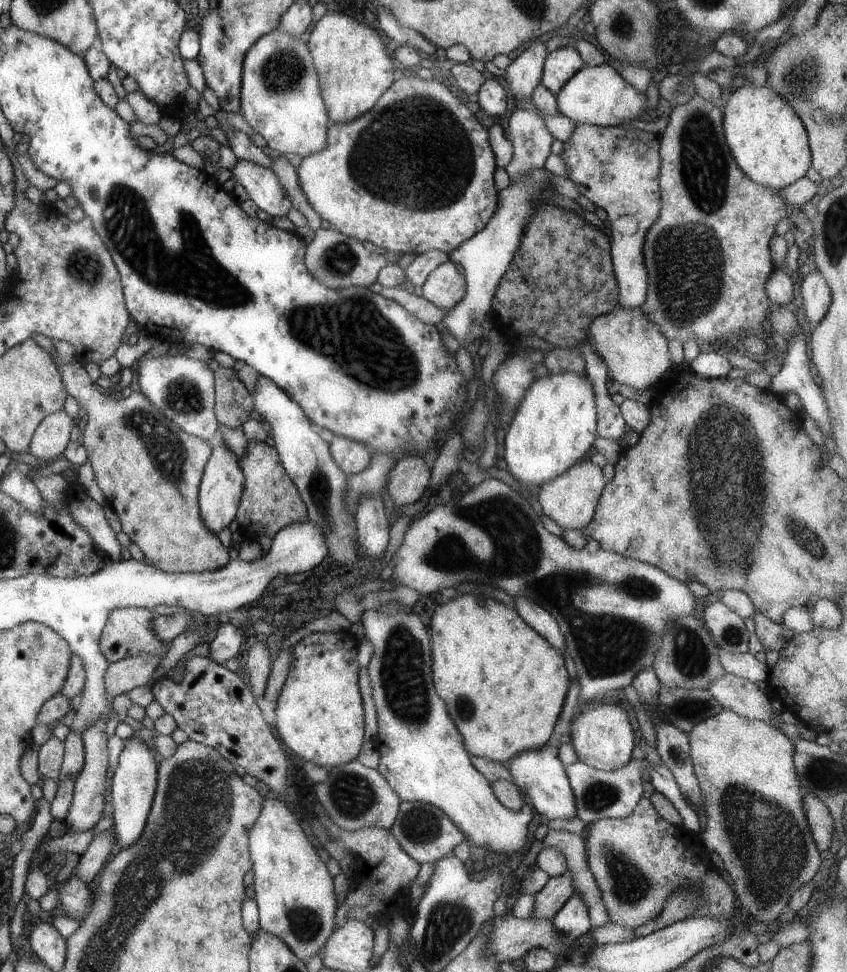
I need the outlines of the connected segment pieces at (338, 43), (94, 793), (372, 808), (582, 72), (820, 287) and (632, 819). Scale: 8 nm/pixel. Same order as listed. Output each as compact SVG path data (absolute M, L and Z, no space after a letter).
M328 11L317 22L307 45L313 56L314 66L319 76L321 95L331 123L344 124L352 122L355 118L367 113L395 80L394 73L397 66L390 58L380 33L378 34L378 31L372 26L368 27L360 24L352 16Z
M104 719L95 720L90 726L87 726L81 737L83 738L85 748L85 763L83 769L75 780L73 788L73 801L66 818L63 820L68 828L68 833L81 833L94 827L102 814L104 814L104 792L108 786L108 767L109 767L109 750L107 740L107 722Z
M354 758L342 765L330 768L324 783L316 784L316 796L319 800L319 809L314 809L315 816L327 815L336 826L345 831L355 831L366 827L380 827L390 829L396 822L400 797L392 790L388 781L377 769L366 767Z
M606 63L601 65L588 66L584 65L566 84L560 89L555 96L559 112L571 118L575 123L590 123L591 125L622 125L630 123L631 120L639 119L644 111L654 110L649 108L647 94L638 91L636 87L630 85L619 72L611 65Z
M821 272L809 273L800 283L804 314L815 326L826 316L831 303L831 290Z
M642 797L634 807L633 813L623 819L600 819L590 826L590 834L585 841L588 868L592 871L602 900L608 911L609 920L617 925L635 929L654 920L663 911L666 899L678 887L701 883L704 889L704 909L692 918L714 917L728 921L737 913L738 904L735 893L726 884L717 869L717 861L705 850L699 836L683 826L671 825L654 809L649 798Z

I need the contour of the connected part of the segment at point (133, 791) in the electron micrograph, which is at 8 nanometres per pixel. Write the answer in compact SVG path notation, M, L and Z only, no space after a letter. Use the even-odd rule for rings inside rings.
M134 736L124 739L124 748L121 750L117 767L113 770L112 799L114 807L115 844L118 847L130 846L143 833L146 819L150 814L155 790L159 765L154 759L154 750L150 749L144 740Z

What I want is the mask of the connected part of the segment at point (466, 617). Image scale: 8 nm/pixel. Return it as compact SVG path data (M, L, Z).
M474 593L457 595L457 597L450 600L443 600L440 606L436 608L429 630L430 638L432 639L431 653L432 658L434 658L434 664L432 664L434 686L436 686L438 696L444 698L444 702L448 706L448 714L450 714L454 724L458 727L460 734L462 734L464 744L470 756L486 757L506 764L507 760L510 760L519 752L537 749L553 741L556 734L555 725L559 719L560 712L562 712L562 704L564 704L564 698L566 698L571 682L570 677L568 677L568 671L566 671L564 657L561 655L561 652L556 647L553 647L551 642L548 642L548 639L541 637L520 616L516 608L508 606L506 603L498 602L493 598L476 596Z

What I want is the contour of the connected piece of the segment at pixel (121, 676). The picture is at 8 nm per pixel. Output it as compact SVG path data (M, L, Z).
M139 655L109 663L104 673L106 699L112 701L116 695L123 695L140 686L152 688L156 682L152 679L153 672L162 658Z

